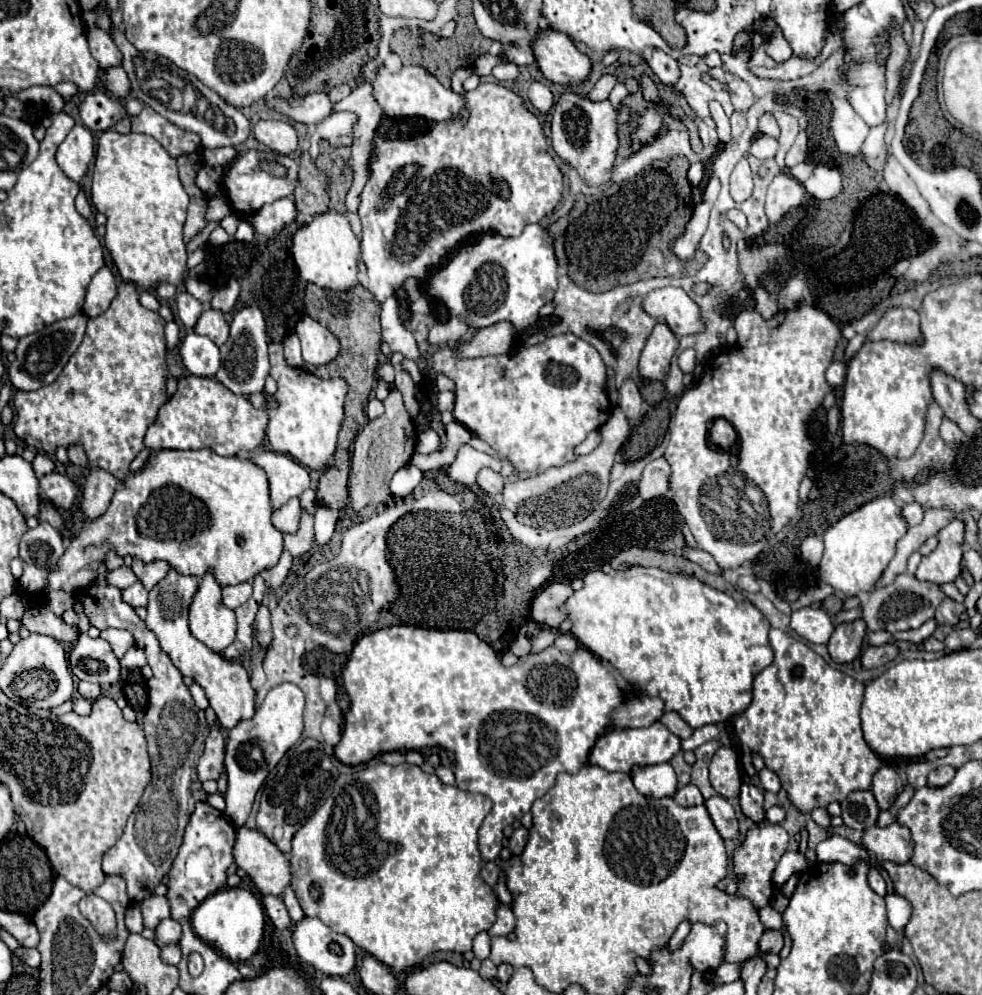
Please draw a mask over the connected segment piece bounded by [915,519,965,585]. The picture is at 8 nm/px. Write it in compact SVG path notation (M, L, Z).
M961 519L949 521L947 527L939 531L939 545L933 553L923 557L921 565L915 571L919 581L931 583L953 583L961 575L963 561L963 541L965 541L965 523Z

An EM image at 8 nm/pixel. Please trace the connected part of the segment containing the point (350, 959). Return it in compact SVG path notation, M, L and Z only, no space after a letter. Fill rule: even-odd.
M305 917L293 927L297 955L327 975L347 975L355 967L355 945L347 935L331 931L323 921Z

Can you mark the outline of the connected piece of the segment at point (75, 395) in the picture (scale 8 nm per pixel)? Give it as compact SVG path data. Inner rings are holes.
M123 283L119 287L117 297L111 301L107 313L87 321L85 337L79 349L71 355L69 363L63 367L61 375L43 389L31 393L15 393L15 435L27 445L45 451L47 455L53 455L59 445L67 447L71 443L81 443L93 467L105 469L117 479L127 477L131 459L143 449L143 435L147 427L155 421L157 409L167 401L167 345L163 327L165 319L159 313L145 309L139 303L137 289L131 283Z

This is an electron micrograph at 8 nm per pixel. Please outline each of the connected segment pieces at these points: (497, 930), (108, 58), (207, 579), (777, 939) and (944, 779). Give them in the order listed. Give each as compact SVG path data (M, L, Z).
M499 901L499 903L497 903L497 909L495 909L495 915L497 915L497 919L495 919L493 927L487 931L489 937L495 937L495 935L509 935L509 933L513 931L513 927L515 927L515 917L513 917L511 907Z
M91 27L87 31L87 39L89 39L89 49L91 55L99 61L99 67L111 67L111 65L119 65L121 63L121 53L117 49L117 45L111 41L109 33L103 31L101 27Z
M207 571L189 607L191 633L215 653L221 653L235 639L235 613L223 605L221 585Z
M767 929L759 939L761 953L779 953L783 949L783 933L775 929Z
M939 767L935 771L929 773L927 777L927 787L945 787L951 783L951 779L955 777L955 769L953 767Z

